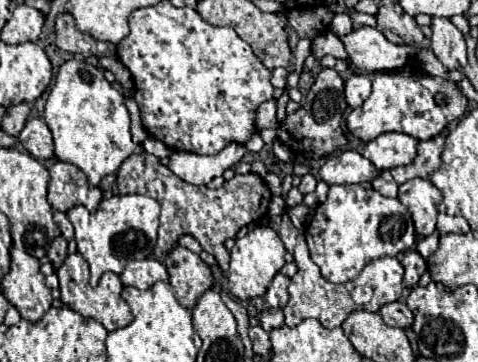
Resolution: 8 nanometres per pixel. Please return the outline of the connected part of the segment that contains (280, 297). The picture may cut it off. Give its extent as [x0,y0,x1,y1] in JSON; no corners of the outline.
[253,272,291,310]

